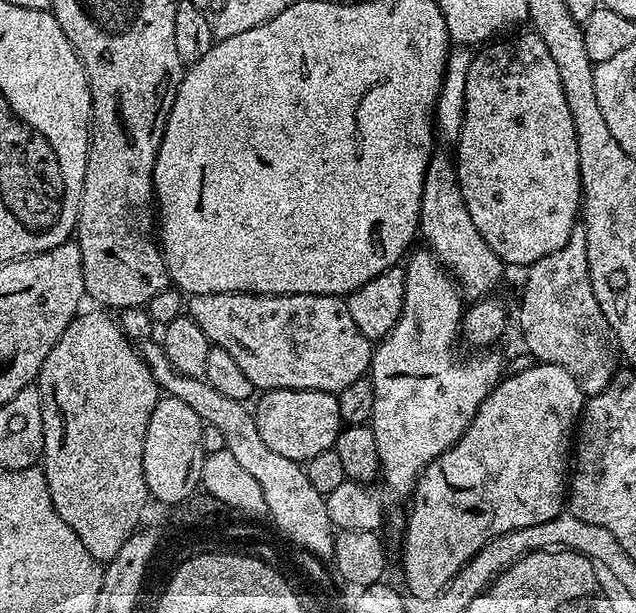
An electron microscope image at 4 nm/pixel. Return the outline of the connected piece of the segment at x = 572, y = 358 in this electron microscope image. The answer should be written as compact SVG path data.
M583 227L573 229L566 247L558 247L558 251L538 259L527 266L525 273L528 274L524 277L524 294L520 297L520 333L525 347L537 362L570 371L585 395L602 392L617 371L618 346L610 323L602 315L602 307L598 307L598 299L594 299L586 259L586 231Z

